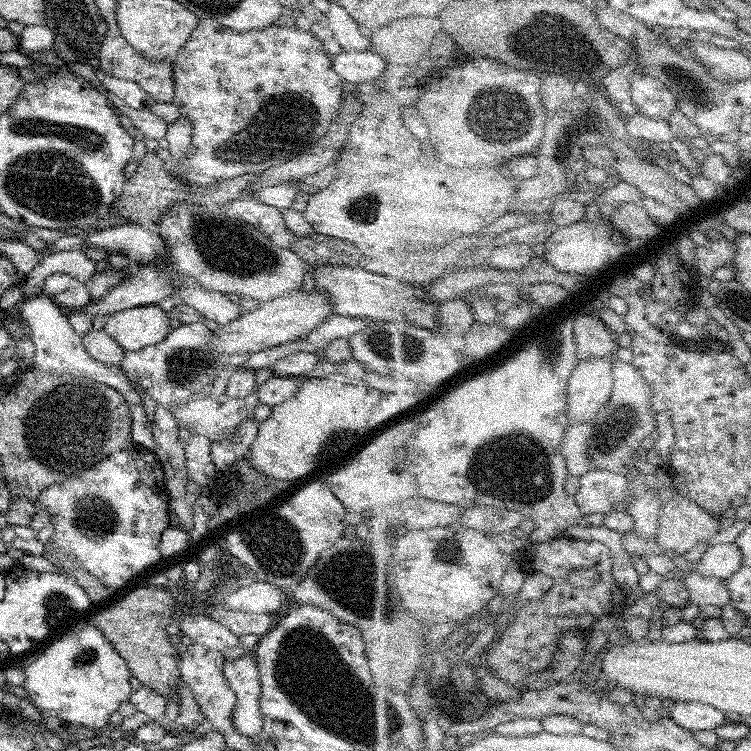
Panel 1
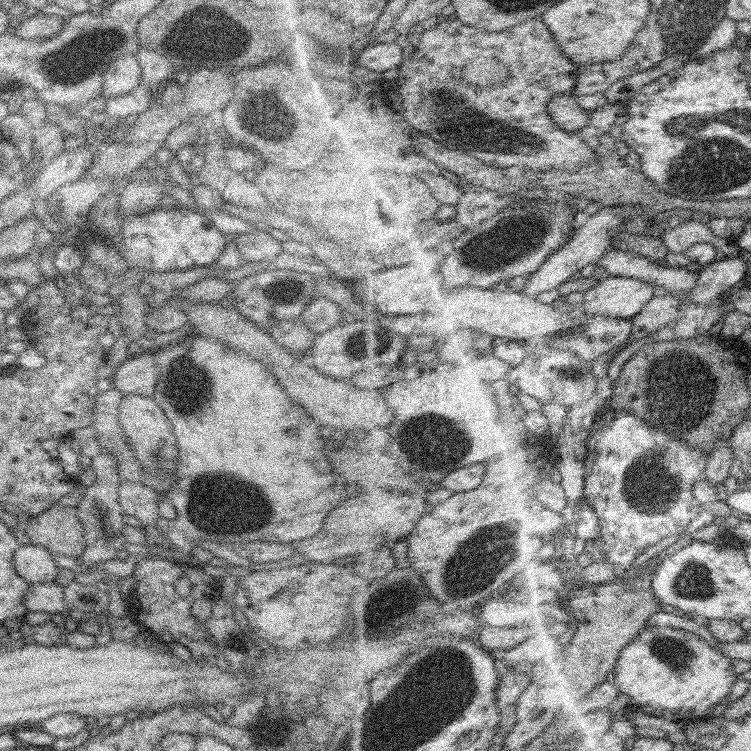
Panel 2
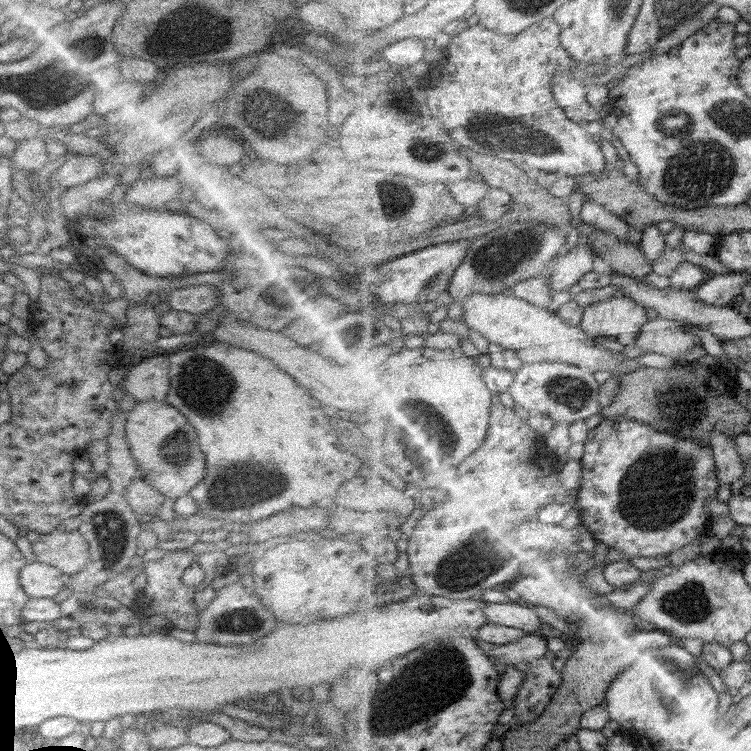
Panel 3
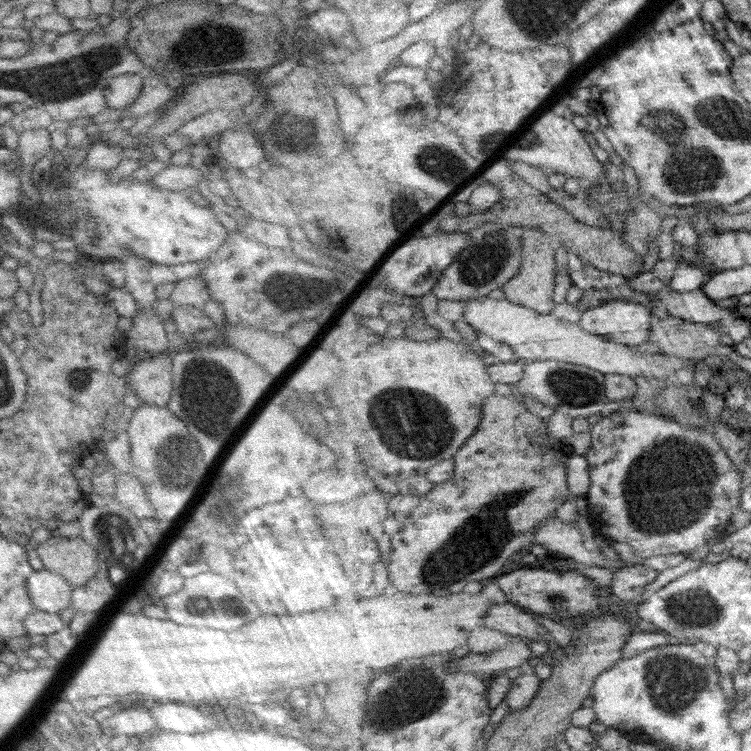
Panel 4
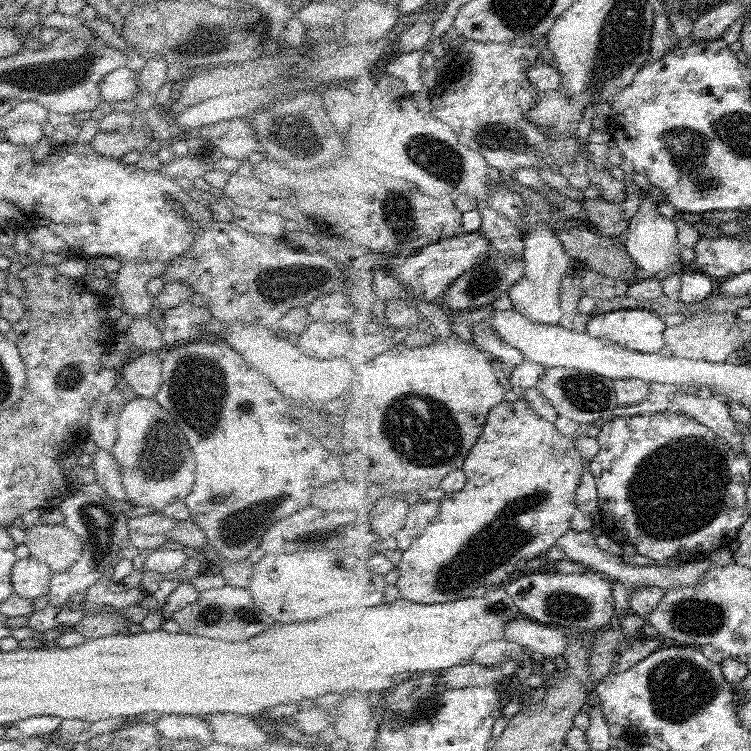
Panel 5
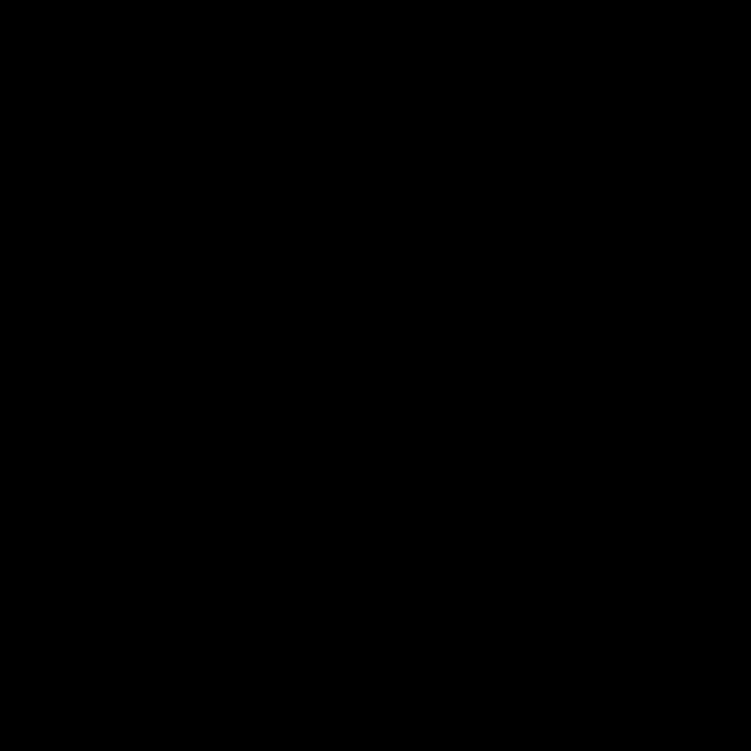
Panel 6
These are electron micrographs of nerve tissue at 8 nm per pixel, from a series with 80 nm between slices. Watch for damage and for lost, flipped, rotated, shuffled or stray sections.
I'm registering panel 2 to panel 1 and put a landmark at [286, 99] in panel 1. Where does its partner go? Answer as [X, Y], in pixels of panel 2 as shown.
[447, 90]

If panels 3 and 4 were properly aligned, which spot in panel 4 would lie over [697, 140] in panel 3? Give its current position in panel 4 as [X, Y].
[687, 138]

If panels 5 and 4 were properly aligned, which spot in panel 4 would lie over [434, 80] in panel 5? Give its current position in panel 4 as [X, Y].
[444, 89]

